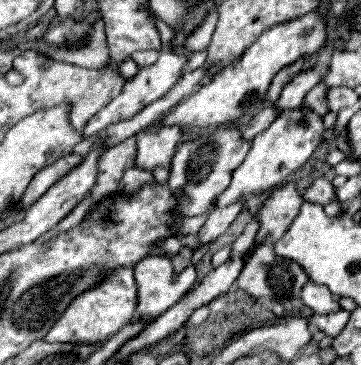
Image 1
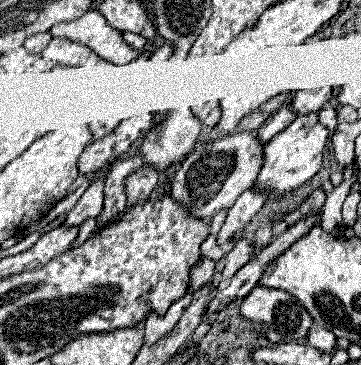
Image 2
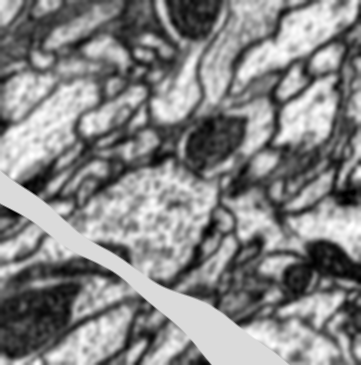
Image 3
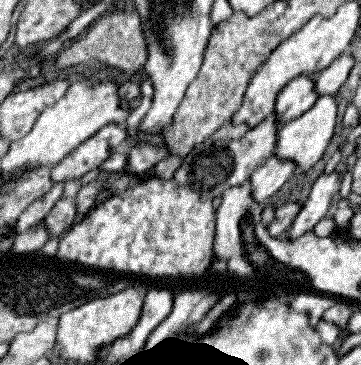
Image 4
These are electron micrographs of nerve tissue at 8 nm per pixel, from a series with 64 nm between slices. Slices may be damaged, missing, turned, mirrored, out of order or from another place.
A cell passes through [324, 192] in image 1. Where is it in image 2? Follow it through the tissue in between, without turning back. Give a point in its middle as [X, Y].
[315, 205]

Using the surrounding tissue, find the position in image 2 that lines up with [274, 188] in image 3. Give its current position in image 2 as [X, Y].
[267, 221]

